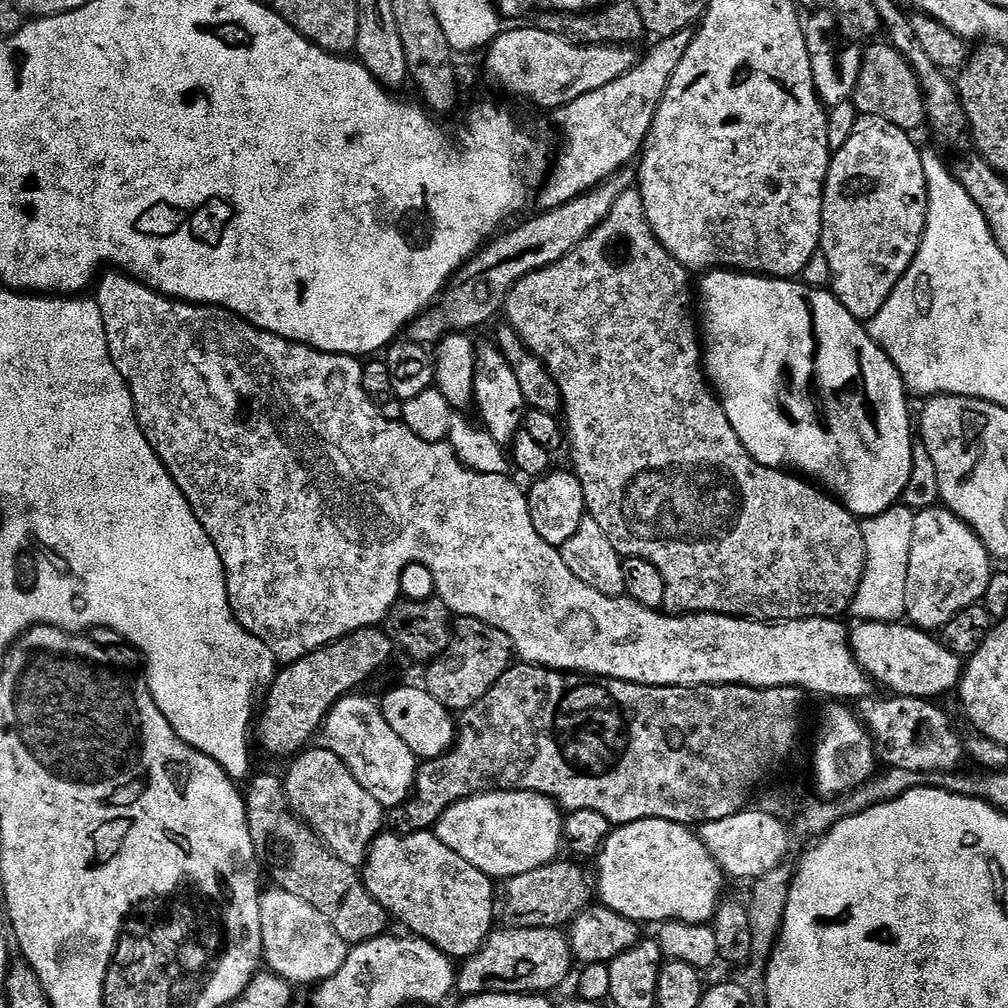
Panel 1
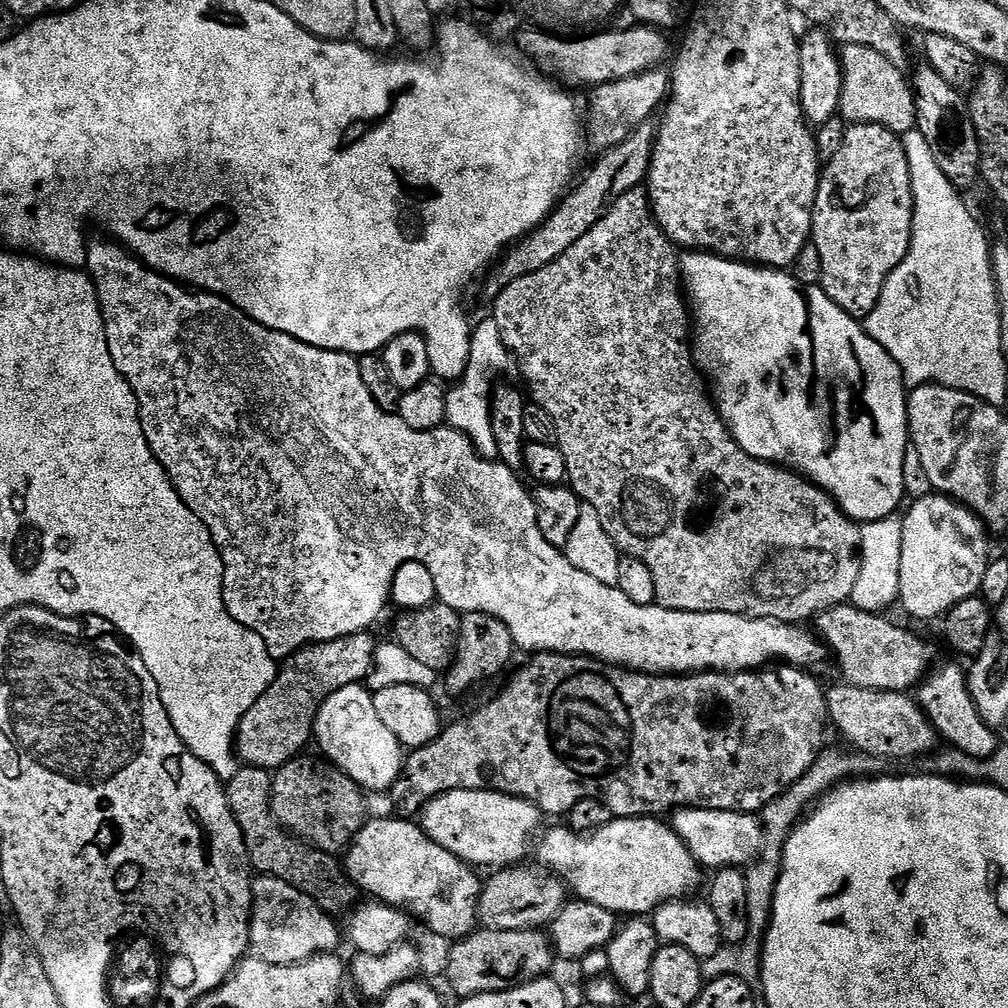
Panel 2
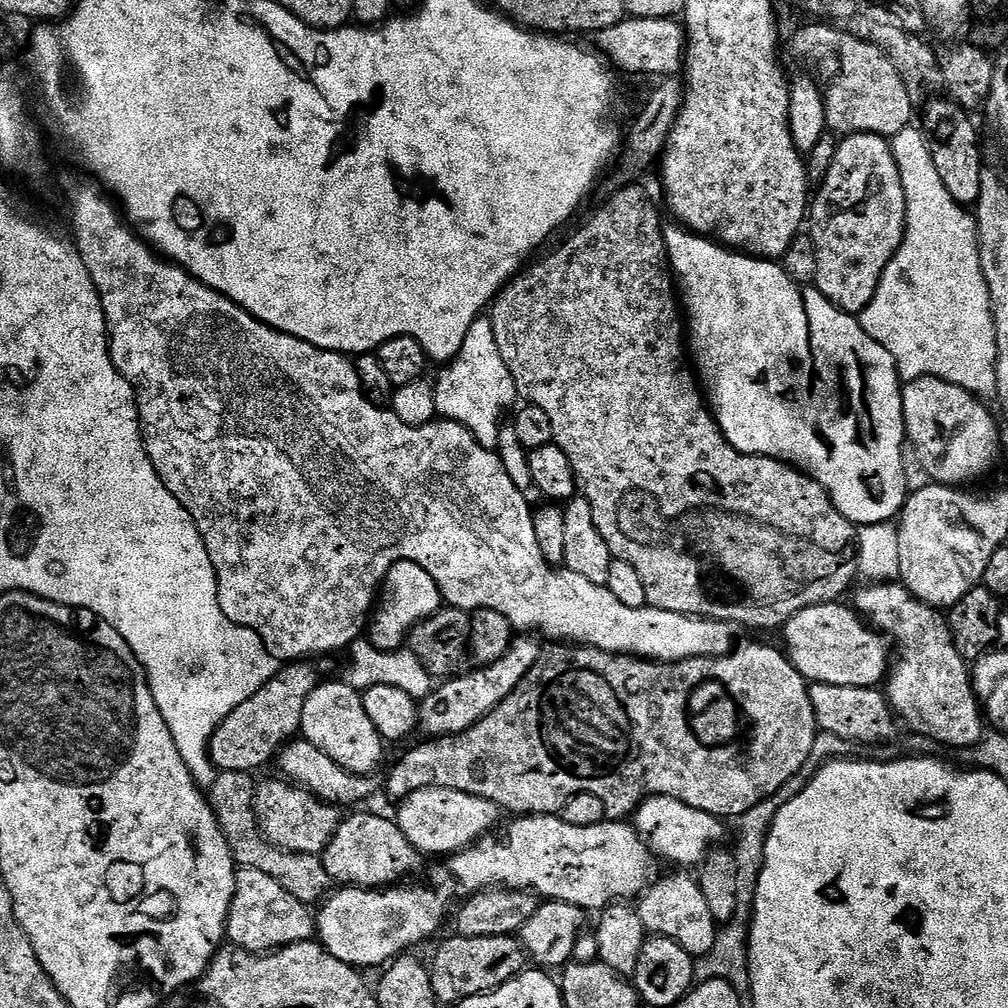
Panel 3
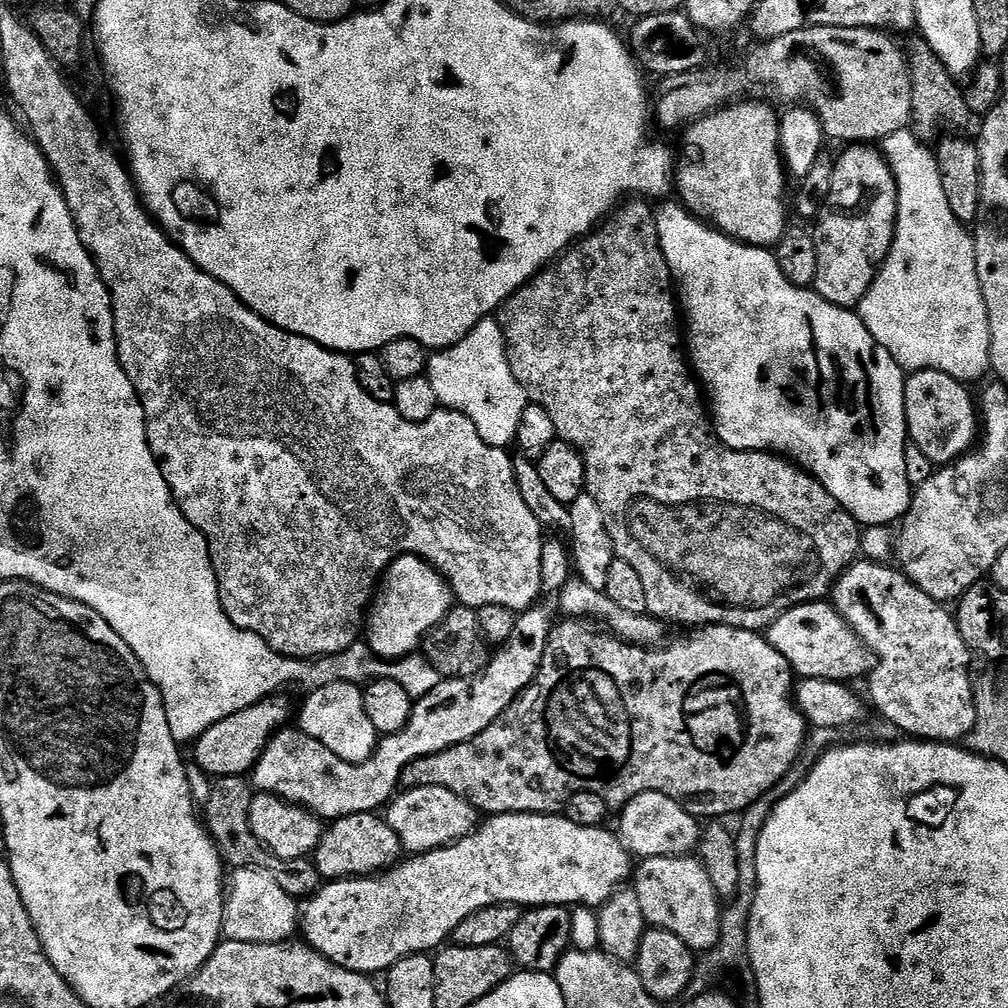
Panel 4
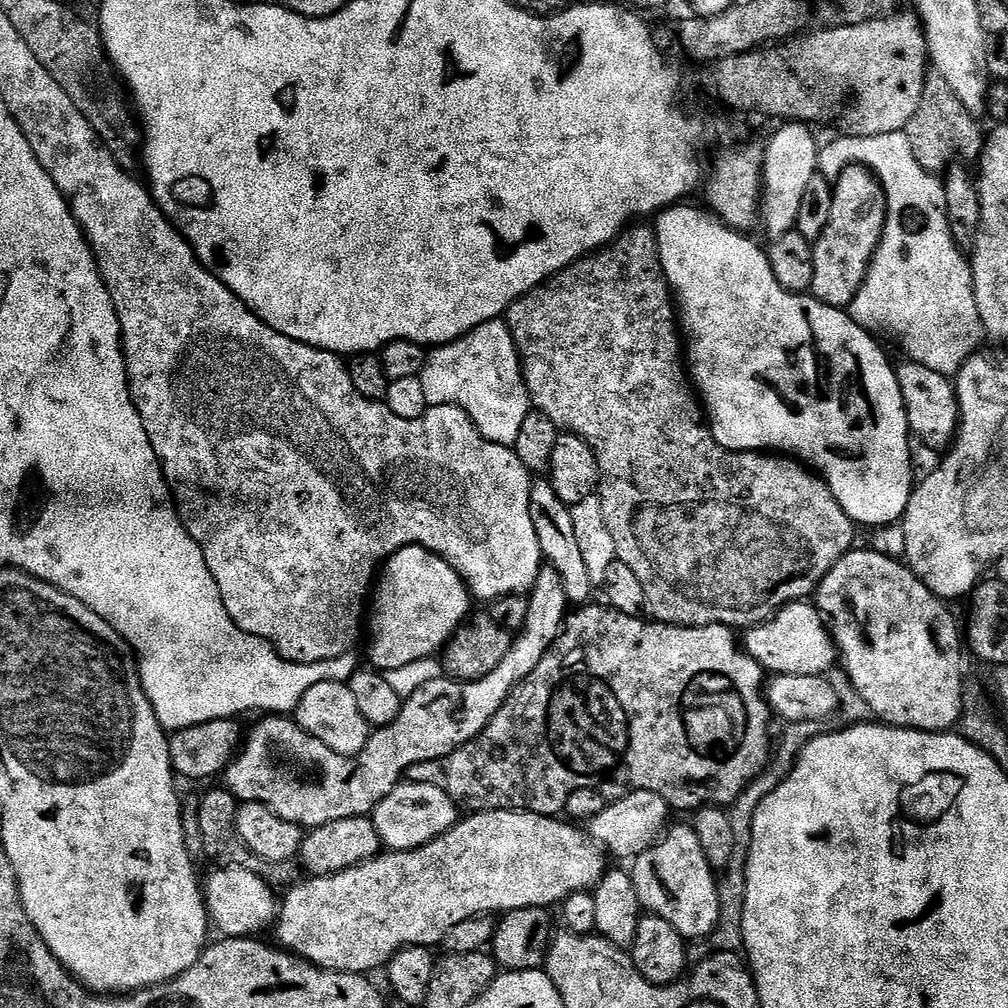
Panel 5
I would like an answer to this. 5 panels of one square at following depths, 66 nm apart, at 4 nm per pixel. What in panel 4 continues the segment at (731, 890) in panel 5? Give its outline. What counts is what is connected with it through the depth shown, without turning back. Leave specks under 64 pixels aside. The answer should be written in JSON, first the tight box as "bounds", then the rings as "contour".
{"bounds":[694,771,798,990],"contour":[[[795,771],[785,774],[778,783],[771,788],[758,802],[754,802],[739,817],[740,832],[735,833],[737,852],[738,852],[738,871],[741,875],[740,885],[737,888],[737,894],[731,900],[727,901],[726,907],[720,914],[720,937],[714,947],[709,952],[703,953],[696,961],[696,974],[694,984],[697,989],[704,990],[709,987],[708,984],[715,978],[716,972],[723,968],[729,968],[736,972],[739,968],[747,969],[748,962],[748,919],[752,913],[752,900],[756,897],[756,847],[760,832],[772,813],[773,807],[782,798],[786,798],[790,789],[797,783],[798,776]]]}

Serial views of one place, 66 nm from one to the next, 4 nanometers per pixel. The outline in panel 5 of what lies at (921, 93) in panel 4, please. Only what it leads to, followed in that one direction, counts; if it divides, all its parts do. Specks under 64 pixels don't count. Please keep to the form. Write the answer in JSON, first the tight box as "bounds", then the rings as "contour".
{"bounds":[907,75,985,174],"contour":[[[929,75],[922,90],[922,102],[918,102],[918,110],[914,110],[914,118],[910,118],[907,126],[907,134],[910,138],[910,150],[914,150],[914,158],[918,158],[918,166],[925,168],[927,172],[933,174],[943,173],[953,167],[957,162],[968,162],[964,160],[979,161],[980,154],[984,150],[985,133],[980,133],[977,117],[972,116],[962,102],[958,102],[954,90],[946,86],[946,82],[941,76]]]}

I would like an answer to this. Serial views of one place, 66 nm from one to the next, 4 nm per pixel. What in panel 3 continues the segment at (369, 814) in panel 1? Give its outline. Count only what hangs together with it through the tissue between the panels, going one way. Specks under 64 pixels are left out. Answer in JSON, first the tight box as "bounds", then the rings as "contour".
{"bounds":[256,778,342,856],"contour":[[[283,778],[261,783],[256,791],[256,814],[264,836],[283,852],[297,852],[314,856],[324,849],[342,827],[341,809],[326,800],[319,800],[307,788],[299,787]]]}

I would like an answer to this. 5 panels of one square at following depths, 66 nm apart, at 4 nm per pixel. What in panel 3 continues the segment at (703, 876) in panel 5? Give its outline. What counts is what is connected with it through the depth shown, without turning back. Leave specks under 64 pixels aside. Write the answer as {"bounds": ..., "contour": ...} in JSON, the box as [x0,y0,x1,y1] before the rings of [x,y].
{"bounds":[638,876,718,958],"contour":[[[668,876],[664,881],[653,883],[646,895],[638,902],[644,923],[653,928],[656,936],[665,936],[682,946],[694,958],[707,958],[716,948],[718,921],[711,912],[707,897],[695,879],[688,876]]]}

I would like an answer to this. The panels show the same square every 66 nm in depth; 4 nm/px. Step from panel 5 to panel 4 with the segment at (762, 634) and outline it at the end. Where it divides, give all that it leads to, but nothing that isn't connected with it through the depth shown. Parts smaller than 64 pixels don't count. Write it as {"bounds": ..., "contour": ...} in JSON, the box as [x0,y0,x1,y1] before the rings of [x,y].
{"bounds":[766,602,870,682],"contour":[[[828,602],[800,604],[783,613],[766,629],[768,641],[788,663],[797,677],[806,680],[853,682],[870,668],[870,653],[851,628]]]}

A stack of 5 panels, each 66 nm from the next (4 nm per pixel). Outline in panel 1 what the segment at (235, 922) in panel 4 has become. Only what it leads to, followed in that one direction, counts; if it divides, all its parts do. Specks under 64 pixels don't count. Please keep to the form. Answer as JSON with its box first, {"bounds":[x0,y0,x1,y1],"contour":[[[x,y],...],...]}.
{"bounds":[258,886,350,986],"contour":[[[275,886],[265,887],[261,891],[260,926],[258,944],[262,949],[263,963],[293,986],[316,986],[332,978],[344,965],[350,949],[333,930],[332,919],[327,913],[319,912],[310,906],[310,902],[302,902],[302,898]]]}

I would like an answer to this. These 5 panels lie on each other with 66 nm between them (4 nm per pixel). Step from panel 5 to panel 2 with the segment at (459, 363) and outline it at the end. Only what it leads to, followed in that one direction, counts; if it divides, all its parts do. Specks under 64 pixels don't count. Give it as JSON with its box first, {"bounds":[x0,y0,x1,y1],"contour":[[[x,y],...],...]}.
{"bounds":[444,326,510,458],"contour":[[[488,326],[488,328],[477,327],[472,338],[472,345],[470,346],[468,368],[456,383],[453,383],[451,387],[447,389],[444,397],[444,401],[446,402],[446,414],[444,418],[447,427],[457,428],[462,435],[471,440],[472,445],[475,446],[477,452],[479,452],[481,456],[489,458],[497,455],[496,443],[494,442],[494,430],[492,429],[491,398],[494,391],[492,379],[495,378],[496,372],[502,371],[503,368],[507,366],[508,360],[510,364],[510,353],[508,347],[504,345],[504,340],[500,336],[500,331],[494,326]]]}

